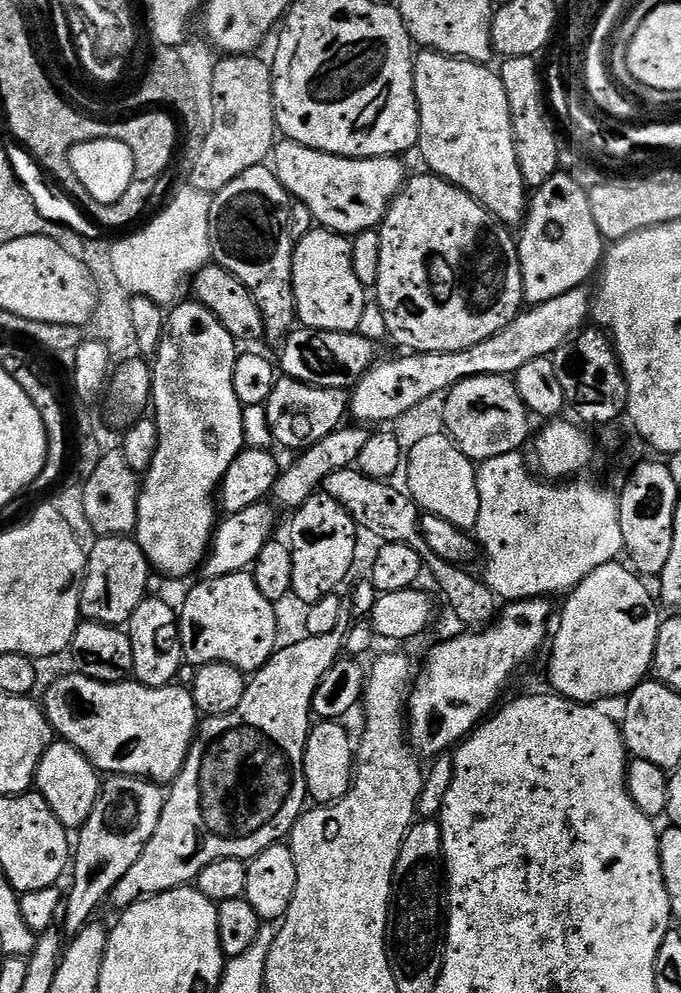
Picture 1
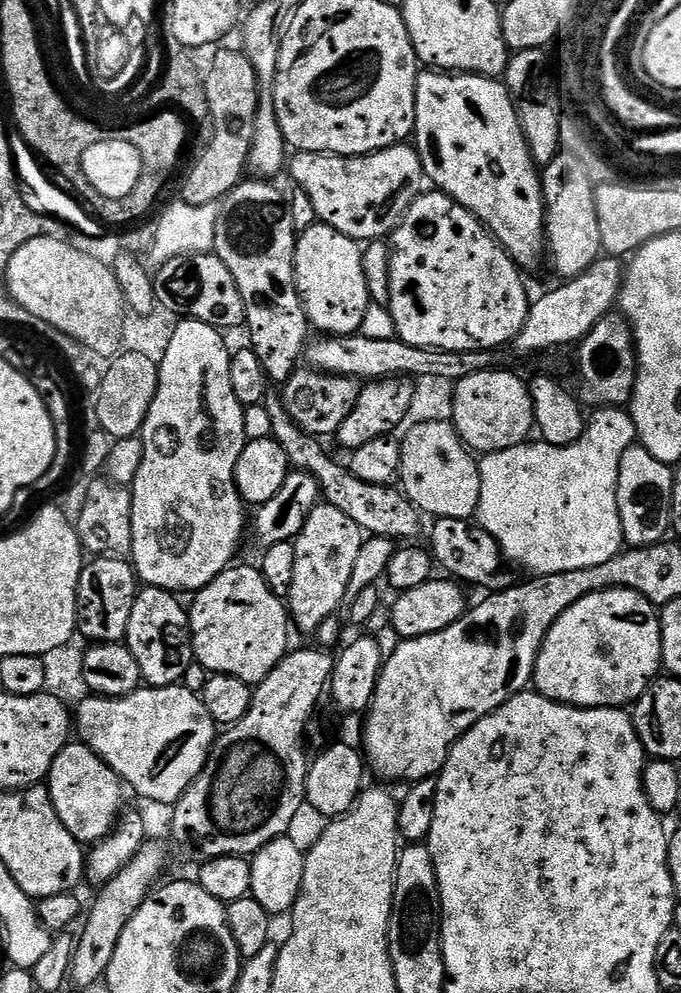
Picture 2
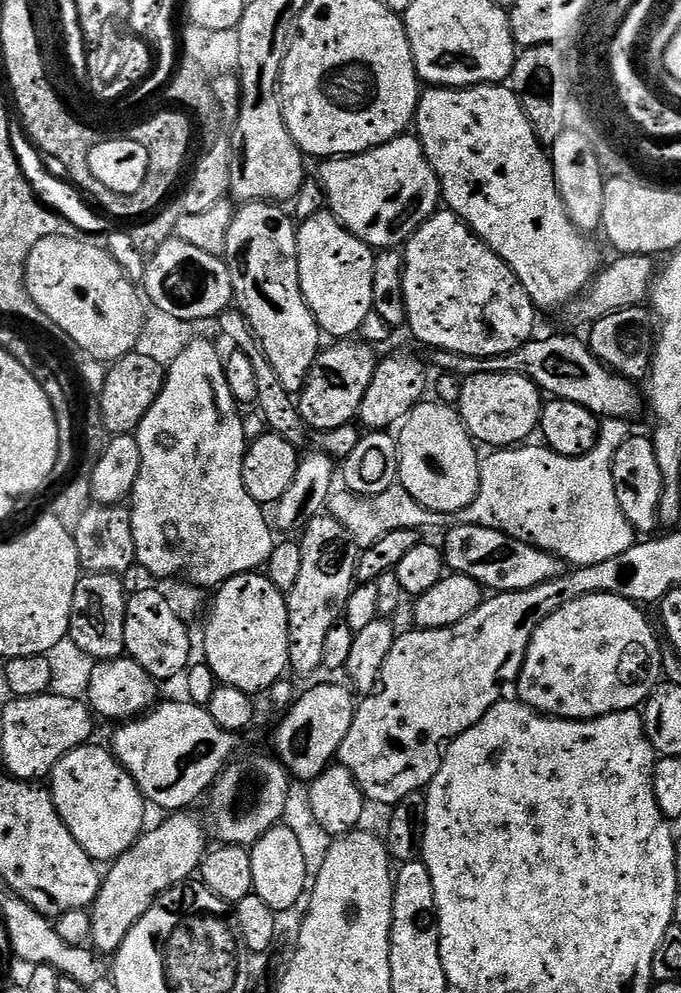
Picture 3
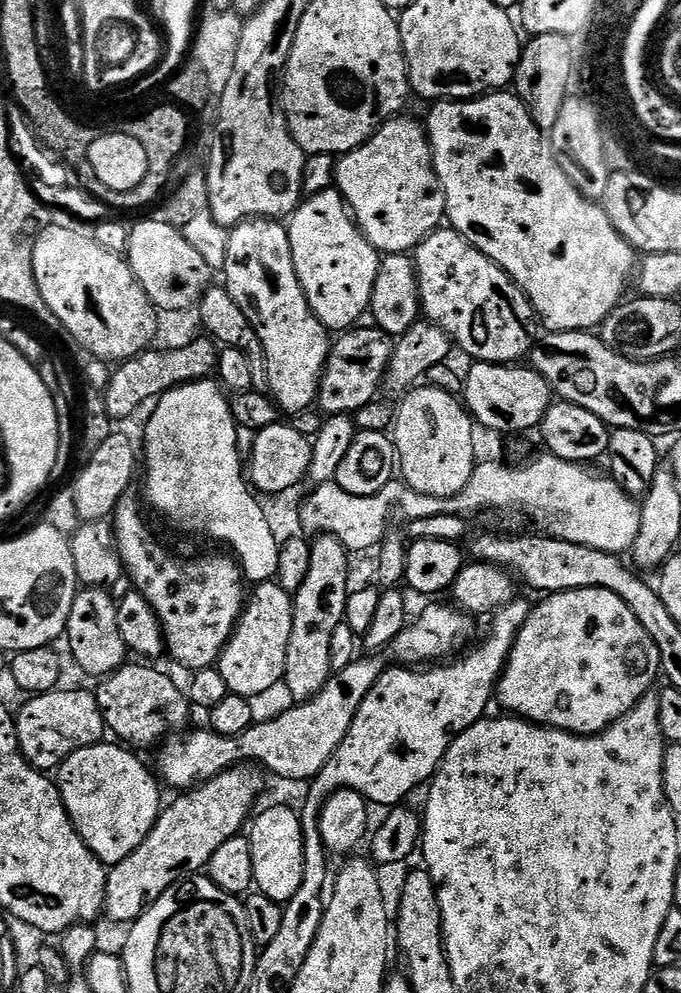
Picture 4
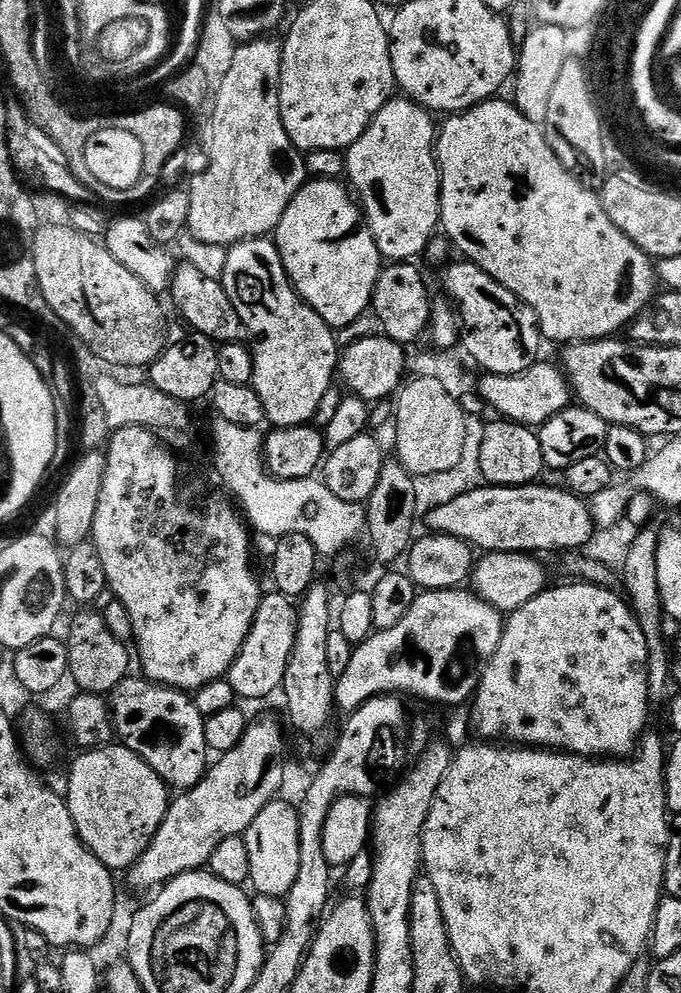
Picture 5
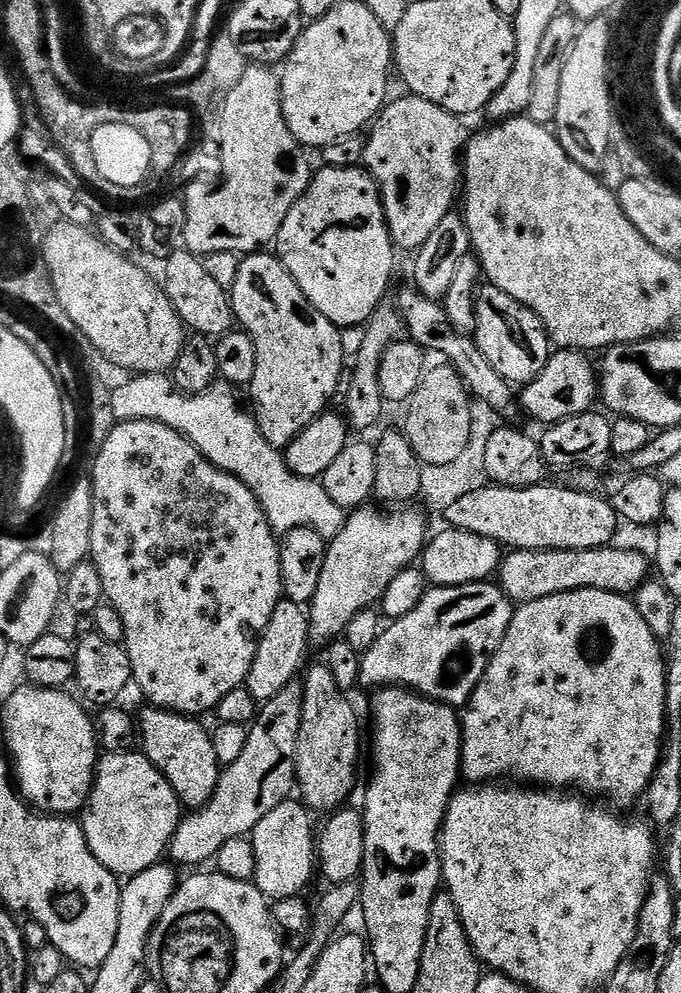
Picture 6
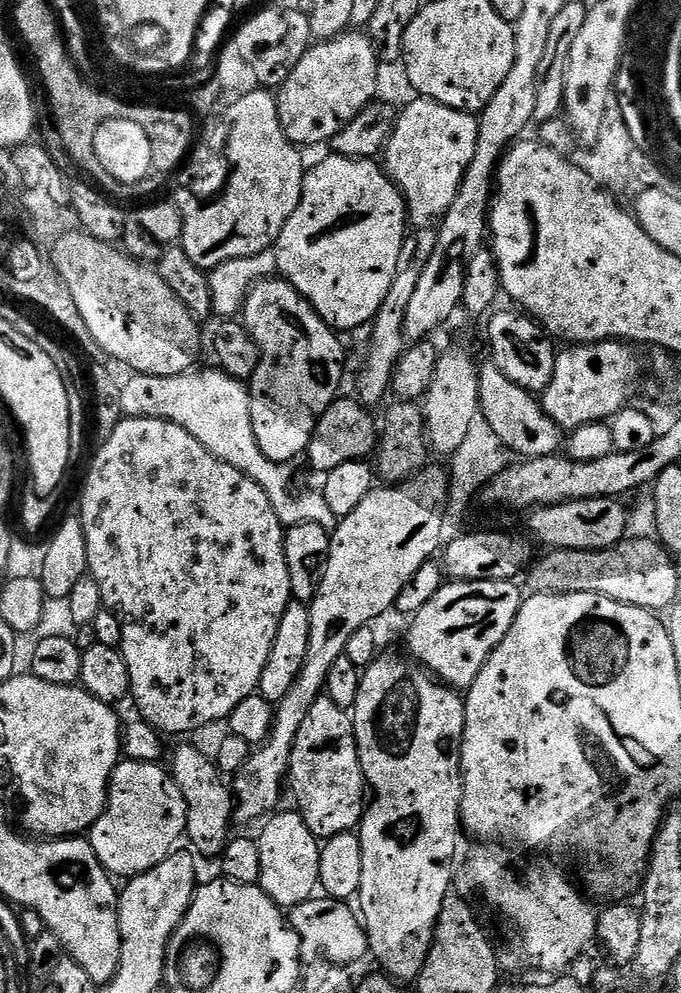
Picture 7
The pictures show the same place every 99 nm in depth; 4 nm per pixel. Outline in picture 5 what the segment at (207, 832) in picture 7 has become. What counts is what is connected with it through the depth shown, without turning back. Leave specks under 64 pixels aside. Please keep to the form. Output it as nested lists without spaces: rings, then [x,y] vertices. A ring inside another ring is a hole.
[[[129,678],[121,682],[110,700],[112,727],[119,743],[134,750],[149,766],[164,779],[169,789],[187,790],[198,786],[208,774],[210,749],[206,740],[206,717],[199,712],[195,699],[179,688],[168,688],[165,684],[153,684],[147,678]]]

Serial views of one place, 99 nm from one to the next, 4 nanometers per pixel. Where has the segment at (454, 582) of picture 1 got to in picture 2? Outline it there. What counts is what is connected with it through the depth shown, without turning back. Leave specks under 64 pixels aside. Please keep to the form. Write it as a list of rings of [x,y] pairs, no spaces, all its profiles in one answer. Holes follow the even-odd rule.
[[[270,394],[265,397],[265,407],[270,416],[271,437],[282,446],[289,465],[297,471],[309,472],[319,482],[321,495],[348,518],[357,522],[361,529],[373,536],[382,536],[391,540],[414,538],[422,530],[420,514],[414,503],[404,495],[401,489],[393,485],[372,484],[362,481],[344,467],[327,456],[323,444],[317,437],[302,431],[289,416],[281,397]]]

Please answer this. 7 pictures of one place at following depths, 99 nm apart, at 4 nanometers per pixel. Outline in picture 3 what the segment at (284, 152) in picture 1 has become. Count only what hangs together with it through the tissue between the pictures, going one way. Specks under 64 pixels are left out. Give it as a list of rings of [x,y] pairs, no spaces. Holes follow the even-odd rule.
[[[415,135],[395,136],[390,142],[371,148],[368,152],[328,158],[321,164],[324,165],[320,168],[318,179],[324,187],[327,211],[335,216],[343,228],[350,230],[350,234],[373,250],[392,250],[403,245],[409,236],[416,233],[416,227],[423,220],[429,220],[441,207],[440,183]]]

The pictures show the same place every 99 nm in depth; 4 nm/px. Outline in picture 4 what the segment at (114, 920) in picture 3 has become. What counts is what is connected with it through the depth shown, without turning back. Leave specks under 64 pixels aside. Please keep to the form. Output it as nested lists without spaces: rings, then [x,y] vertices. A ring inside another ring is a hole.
[[[252,766],[230,768],[227,772],[218,773],[213,780],[205,780],[203,784],[177,795],[180,797],[169,808],[167,805],[161,811],[146,842],[142,842],[142,846],[138,846],[138,850],[134,850],[134,854],[130,854],[122,862],[115,864],[109,871],[106,882],[106,898],[104,899],[106,916],[124,924],[123,926],[131,925],[143,914],[144,909],[152,901],[158,899],[166,889],[171,888],[182,879],[207,869],[214,850],[218,850],[218,846],[222,846],[222,842],[241,835],[243,828],[240,827],[244,823],[245,827],[253,815],[252,807],[255,806],[256,799],[259,798],[260,791],[264,788],[264,780],[255,770],[257,771]]]

